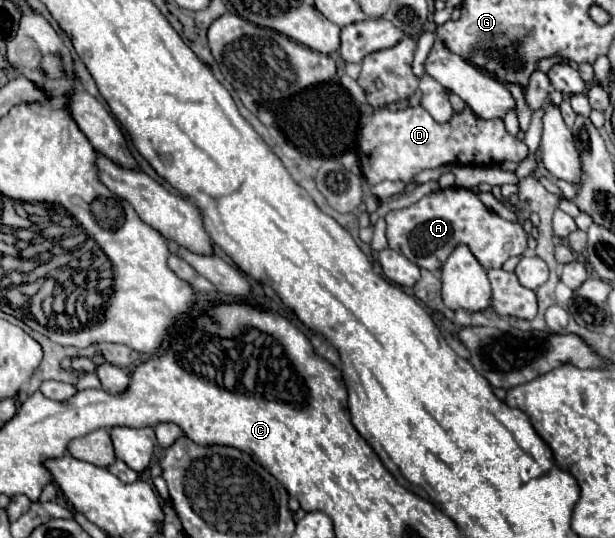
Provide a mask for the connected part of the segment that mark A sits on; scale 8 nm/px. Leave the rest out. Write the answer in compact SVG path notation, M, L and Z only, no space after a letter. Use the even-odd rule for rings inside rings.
M466 188L436 190L404 210L388 212L386 224L388 224L386 226L388 248L396 250L398 254L404 254L410 262L430 272L440 270L446 258L452 254L452 250L460 244L466 244L486 270L502 268L502 264L510 256L522 256L528 250L524 228L518 222L512 224L500 218L496 212L488 210L476 198L476 194L472 194ZM412 232L414 236L410 240Z

